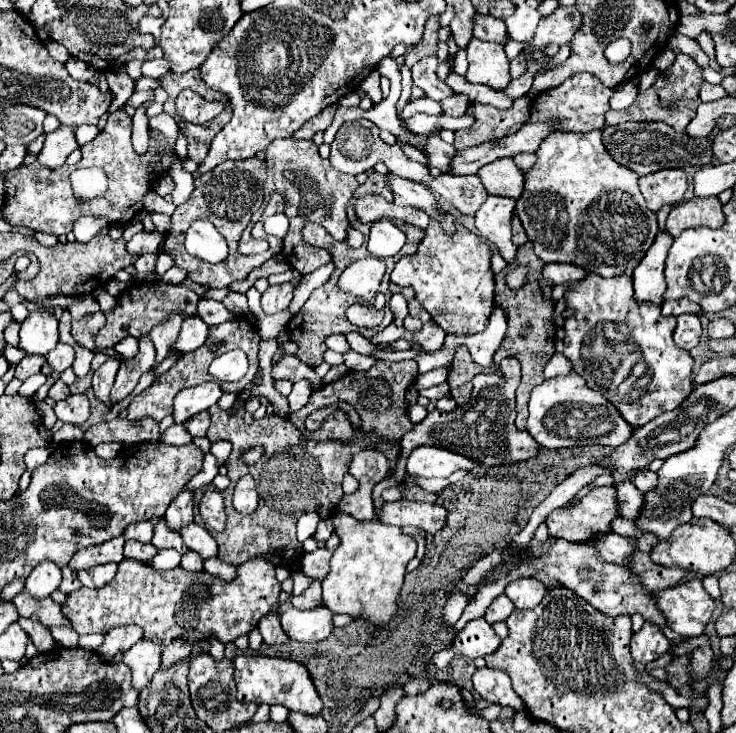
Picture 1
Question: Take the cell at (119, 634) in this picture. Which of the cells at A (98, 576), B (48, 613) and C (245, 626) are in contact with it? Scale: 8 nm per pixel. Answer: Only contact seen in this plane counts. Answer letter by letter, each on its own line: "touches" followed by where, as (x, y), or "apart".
A: apart
B: apart
C: touches (128, 624)

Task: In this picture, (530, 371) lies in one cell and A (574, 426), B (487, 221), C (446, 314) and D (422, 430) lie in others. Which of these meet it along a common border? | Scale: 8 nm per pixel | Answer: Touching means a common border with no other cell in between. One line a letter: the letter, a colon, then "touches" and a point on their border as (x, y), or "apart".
A: touches (527, 403)
B: touches (514, 256)
C: touches (493, 290)
D: touches (519, 364)

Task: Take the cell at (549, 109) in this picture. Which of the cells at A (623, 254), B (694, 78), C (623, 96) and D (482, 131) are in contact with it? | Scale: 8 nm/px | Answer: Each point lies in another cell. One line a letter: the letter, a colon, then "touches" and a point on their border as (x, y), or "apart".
A: touches (579, 132)
B: touches (604, 117)
C: touches (609, 98)
D: touches (529, 111)

